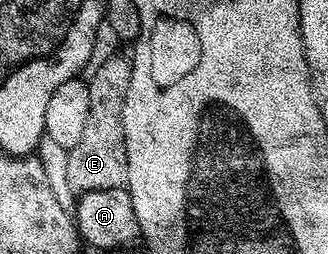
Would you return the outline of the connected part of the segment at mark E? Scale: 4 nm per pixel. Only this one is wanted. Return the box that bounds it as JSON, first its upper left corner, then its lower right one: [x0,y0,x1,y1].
[64,54,129,193]

